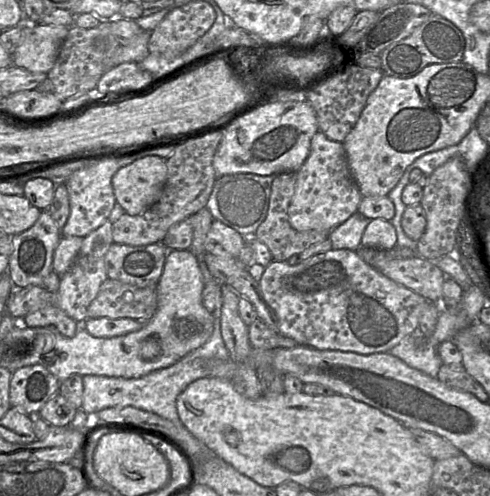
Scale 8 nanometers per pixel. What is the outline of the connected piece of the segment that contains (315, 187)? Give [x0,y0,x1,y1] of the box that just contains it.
[288,131,362,231]

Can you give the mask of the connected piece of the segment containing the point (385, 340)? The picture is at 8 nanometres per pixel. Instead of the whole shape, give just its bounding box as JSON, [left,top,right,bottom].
[259,249,429,355]

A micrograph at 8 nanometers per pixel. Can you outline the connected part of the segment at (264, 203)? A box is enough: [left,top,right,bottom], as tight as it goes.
[206,173,274,238]

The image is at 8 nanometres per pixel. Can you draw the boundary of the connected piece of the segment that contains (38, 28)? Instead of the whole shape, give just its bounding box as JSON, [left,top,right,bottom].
[12,22,69,73]

